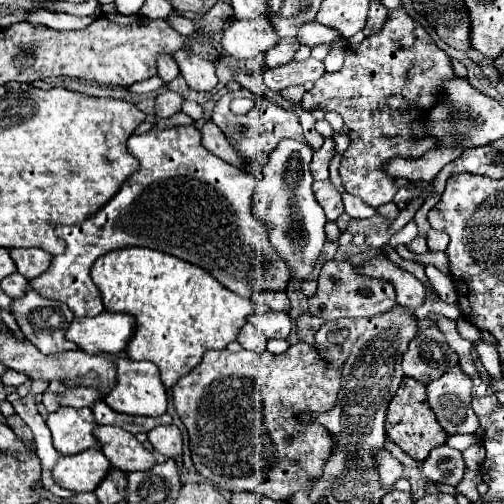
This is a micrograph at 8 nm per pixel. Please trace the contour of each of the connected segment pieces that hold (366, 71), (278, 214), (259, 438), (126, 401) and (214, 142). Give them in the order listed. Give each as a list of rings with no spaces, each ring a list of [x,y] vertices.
[[[391,10],[379,34],[367,36],[361,44],[347,46],[345,66],[339,72],[323,74],[315,86],[305,92],[301,104],[305,110],[311,106],[333,110],[351,130],[351,144],[339,166],[339,178],[349,194],[359,196],[373,208],[393,200],[397,194],[395,178],[389,176],[383,166],[389,158],[421,158],[437,146],[437,140],[431,136],[415,138],[411,126],[427,122],[427,110],[435,106],[435,100],[443,98],[441,88],[453,78],[451,58],[433,42],[427,30],[405,10]]]
[[[283,140],[275,154],[269,156],[263,168],[263,178],[259,180],[257,192],[253,196],[253,212],[267,226],[267,238],[271,248],[289,266],[289,282],[307,282],[313,276],[317,258],[325,244],[325,212],[319,206],[311,184],[313,176],[309,172],[313,150],[309,144]]]
[[[307,342],[293,344],[283,354],[271,354],[267,350],[207,350],[201,364],[173,386],[173,404],[189,432],[197,472],[219,490],[253,490],[271,500],[289,500],[301,490],[311,490],[313,480],[323,476],[323,468],[333,454],[335,440],[325,426],[319,422],[303,426],[299,416],[309,412],[329,412],[337,402],[341,380],[341,368],[331,368],[317,348]]]
[[[115,356],[115,370],[117,370],[117,378],[113,388],[109,390],[109,394],[103,398],[103,402],[113,408],[115,412],[121,414],[143,414],[143,416],[155,416],[155,414],[163,414],[167,410],[167,394],[165,394],[165,386],[159,378],[159,368],[151,362],[137,362],[131,358],[121,358]]]
[[[205,120],[203,126],[201,126],[201,142],[203,142],[203,146],[205,146],[211,154],[219,156],[221,160],[227,160],[229,164],[235,164],[235,166],[239,166],[239,168],[249,170],[249,166],[247,166],[243,160],[239,160],[239,156],[235,154],[235,150],[229,146],[225,134],[223,134],[211,120]]]

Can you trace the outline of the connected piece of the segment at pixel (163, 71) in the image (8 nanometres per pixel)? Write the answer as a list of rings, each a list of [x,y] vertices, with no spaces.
[[[163,54],[163,64],[157,64],[157,74],[159,74],[165,82],[171,82],[171,80],[179,74],[179,68],[177,68],[175,60],[173,60],[169,54]]]

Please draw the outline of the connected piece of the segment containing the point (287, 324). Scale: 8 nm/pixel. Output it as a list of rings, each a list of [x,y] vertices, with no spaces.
[[[265,312],[265,314],[253,314],[247,318],[257,330],[261,330],[267,338],[287,338],[291,332],[291,318],[287,312]]]

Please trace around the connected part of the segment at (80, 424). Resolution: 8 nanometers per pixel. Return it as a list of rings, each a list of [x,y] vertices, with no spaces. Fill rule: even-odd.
[[[59,408],[45,418],[51,434],[53,446],[61,454],[73,454],[87,448],[99,448],[99,440],[93,430],[97,428],[91,408]]]

